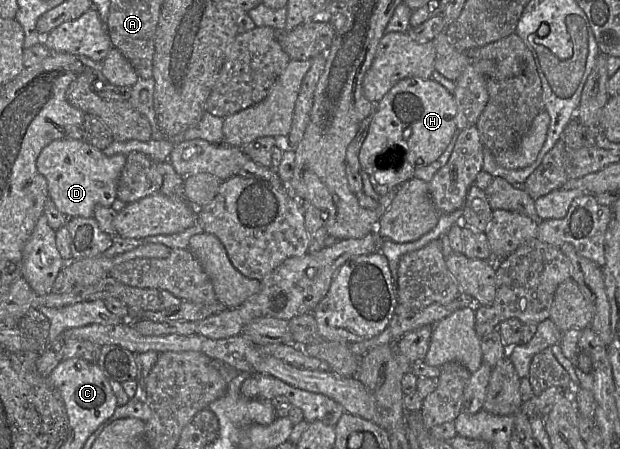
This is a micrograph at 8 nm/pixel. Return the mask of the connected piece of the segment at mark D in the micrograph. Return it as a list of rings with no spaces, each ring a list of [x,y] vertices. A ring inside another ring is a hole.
[[[75,139],[51,142],[37,159],[37,170],[48,184],[49,198],[67,218],[92,218],[95,207],[111,207],[117,199],[117,183],[127,156],[106,156],[103,151]]]

